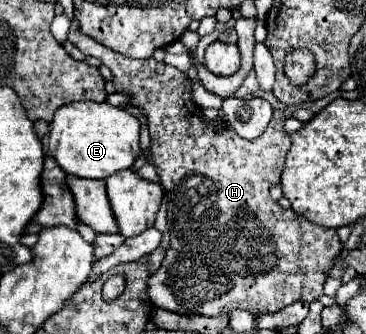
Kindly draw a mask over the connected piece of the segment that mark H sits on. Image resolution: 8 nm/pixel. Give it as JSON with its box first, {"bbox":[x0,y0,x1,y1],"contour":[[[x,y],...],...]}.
{"bbox":[69,17,341,317],"contour":[[[73,17],[71,19],[71,31],[69,31],[69,41],[83,53],[83,55],[93,55],[93,57],[99,57],[111,71],[113,71],[113,85],[117,91],[125,93],[131,97],[133,105],[137,105],[141,111],[145,111],[147,115],[147,121],[149,121],[149,129],[151,129],[151,153],[149,153],[149,161],[157,167],[157,173],[159,173],[159,179],[161,179],[161,185],[167,193],[167,221],[169,221],[169,233],[171,233],[171,241],[169,241],[169,249],[165,253],[165,259],[161,263],[161,267],[149,277],[149,299],[159,307],[159,309],[167,309],[167,311],[173,311],[173,313],[179,313],[179,315],[207,315],[207,317],[217,317],[217,315],[225,315],[233,309],[245,309],[245,311],[251,311],[251,313],[275,313],[275,311],[281,311],[283,307],[299,301],[299,299],[305,299],[305,303],[311,303],[315,301],[319,295],[323,295],[323,283],[327,279],[325,275],[325,269],[331,269],[331,261],[333,257],[341,251],[341,241],[337,237],[337,231],[335,229],[323,229],[311,221],[307,221],[305,217],[299,217],[295,211],[285,211],[277,205],[277,201],[273,201],[269,197],[269,187],[273,183],[279,183],[279,177],[281,177],[281,171],[283,171],[283,165],[285,165],[285,155],[291,147],[291,137],[283,133],[283,123],[285,123],[285,113],[281,109],[275,111],[271,123],[267,125],[267,129],[261,133],[261,137],[253,139],[253,141],[247,141],[247,139],[241,139],[227,123],[219,123],[217,119],[211,121],[211,123],[205,123],[203,119],[203,111],[201,107],[197,107],[191,97],[189,97],[189,77],[181,71],[177,71],[175,67],[171,65],[165,65],[165,63],[157,63],[153,57],[151,59],[131,59],[131,57],[125,57],[125,55],[119,55],[115,51],[111,51],[109,47],[97,43],[95,39],[91,39],[89,35],[83,35],[79,31],[79,23],[77,19]]]}

